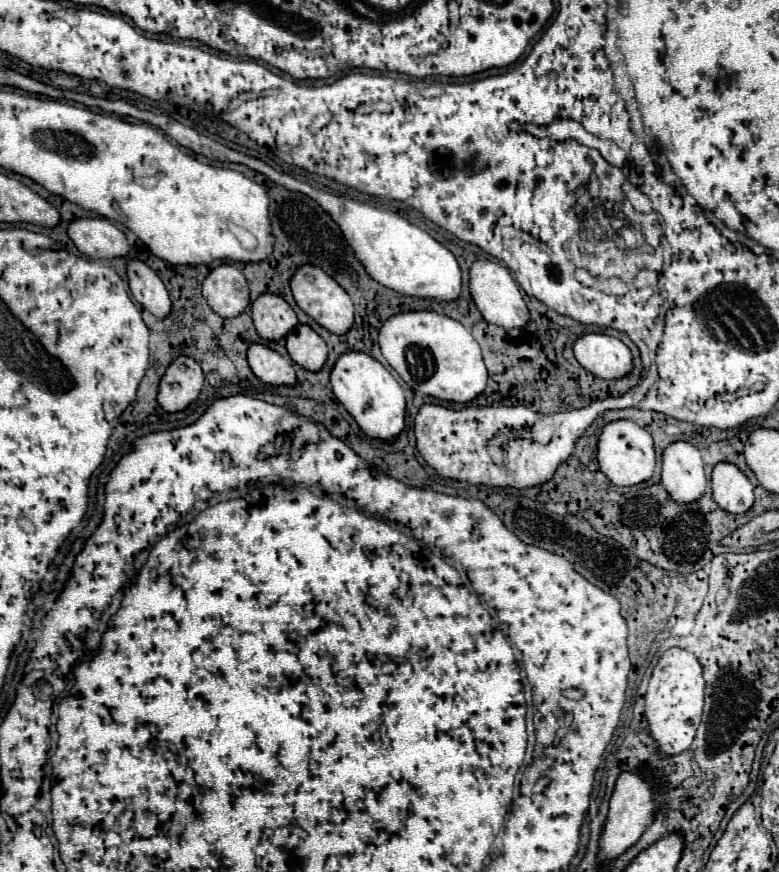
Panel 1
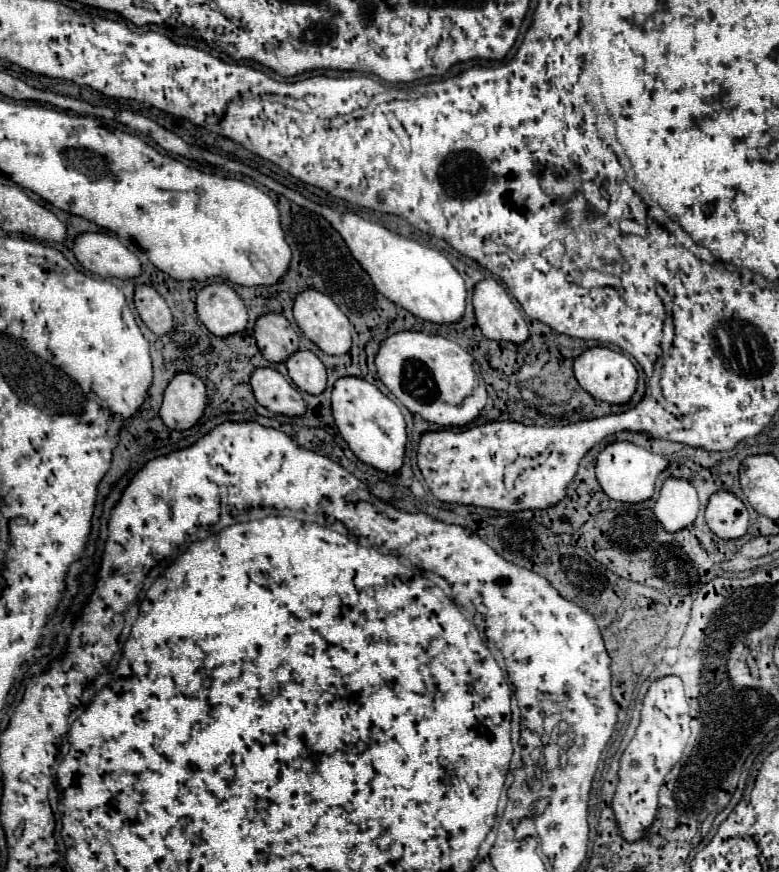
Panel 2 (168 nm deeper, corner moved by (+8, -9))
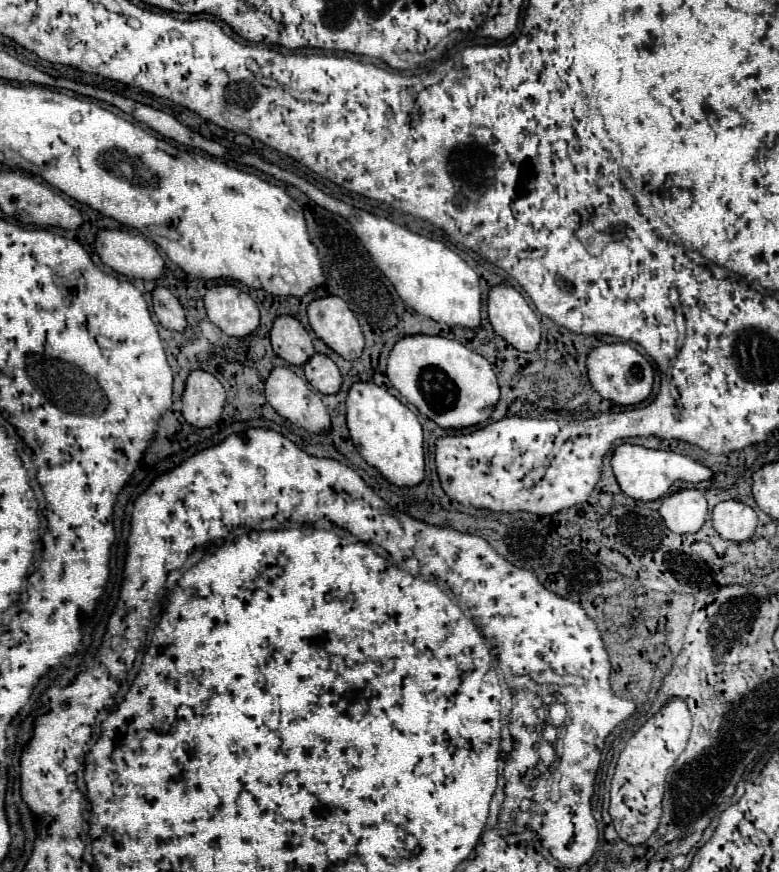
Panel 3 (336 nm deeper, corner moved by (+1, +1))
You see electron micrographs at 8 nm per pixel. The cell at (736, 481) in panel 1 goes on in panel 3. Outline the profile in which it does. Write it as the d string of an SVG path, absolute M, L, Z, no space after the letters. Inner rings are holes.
M740 500L718 502L712 510L712 522L716 532L732 542L748 540L756 530L756 512Z

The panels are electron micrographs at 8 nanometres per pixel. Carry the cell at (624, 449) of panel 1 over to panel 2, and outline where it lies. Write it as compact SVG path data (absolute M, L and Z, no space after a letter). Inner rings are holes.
M613 442L601 450L597 456L597 480L603 488L603 492L617 500L617 502L645 502L653 498L657 476L669 466L669 460L665 456L651 454L649 450L635 446L631 442Z

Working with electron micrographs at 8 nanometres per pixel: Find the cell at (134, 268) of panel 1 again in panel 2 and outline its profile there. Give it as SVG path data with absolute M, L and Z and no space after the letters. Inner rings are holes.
M137 286L135 290L135 306L141 320L147 324L151 332L157 336L165 336L173 328L173 318L165 300L151 286Z

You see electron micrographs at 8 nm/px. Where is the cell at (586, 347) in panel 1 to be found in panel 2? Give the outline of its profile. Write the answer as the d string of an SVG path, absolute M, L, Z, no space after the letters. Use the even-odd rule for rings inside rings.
M589 348L575 360L575 378L585 392L609 404L627 404L637 390L637 370L631 360L611 348Z

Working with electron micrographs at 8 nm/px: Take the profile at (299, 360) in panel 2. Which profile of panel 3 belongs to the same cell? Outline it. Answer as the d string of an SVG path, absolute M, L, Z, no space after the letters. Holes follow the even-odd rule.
M316 352L314 356L308 358L304 364L304 374L308 382L322 394L336 394L342 384L342 376L338 366L326 356Z

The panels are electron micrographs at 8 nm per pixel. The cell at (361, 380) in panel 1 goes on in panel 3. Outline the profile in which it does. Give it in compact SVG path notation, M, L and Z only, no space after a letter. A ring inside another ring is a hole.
M356 382L350 386L348 390L348 398L346 398L346 422L348 422L348 430L350 430L350 438L352 442L358 446L358 452L362 454L362 458L372 464L374 468L380 470L380 474L396 484L396 486L416 486L422 482L424 478L424 436L422 436L422 426L416 418L416 414L404 406L396 396L392 396L386 388L376 386L374 382Z

